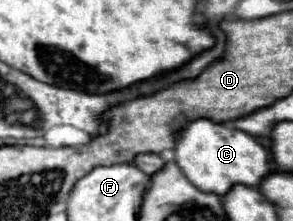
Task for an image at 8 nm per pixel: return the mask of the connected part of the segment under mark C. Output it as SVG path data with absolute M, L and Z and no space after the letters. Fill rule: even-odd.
M209 119L189 121L187 127L175 133L175 163L185 177L205 193L225 195L233 185L243 183L257 187L259 181L269 173L269 153L257 143L255 137L239 129L229 129L223 123Z

